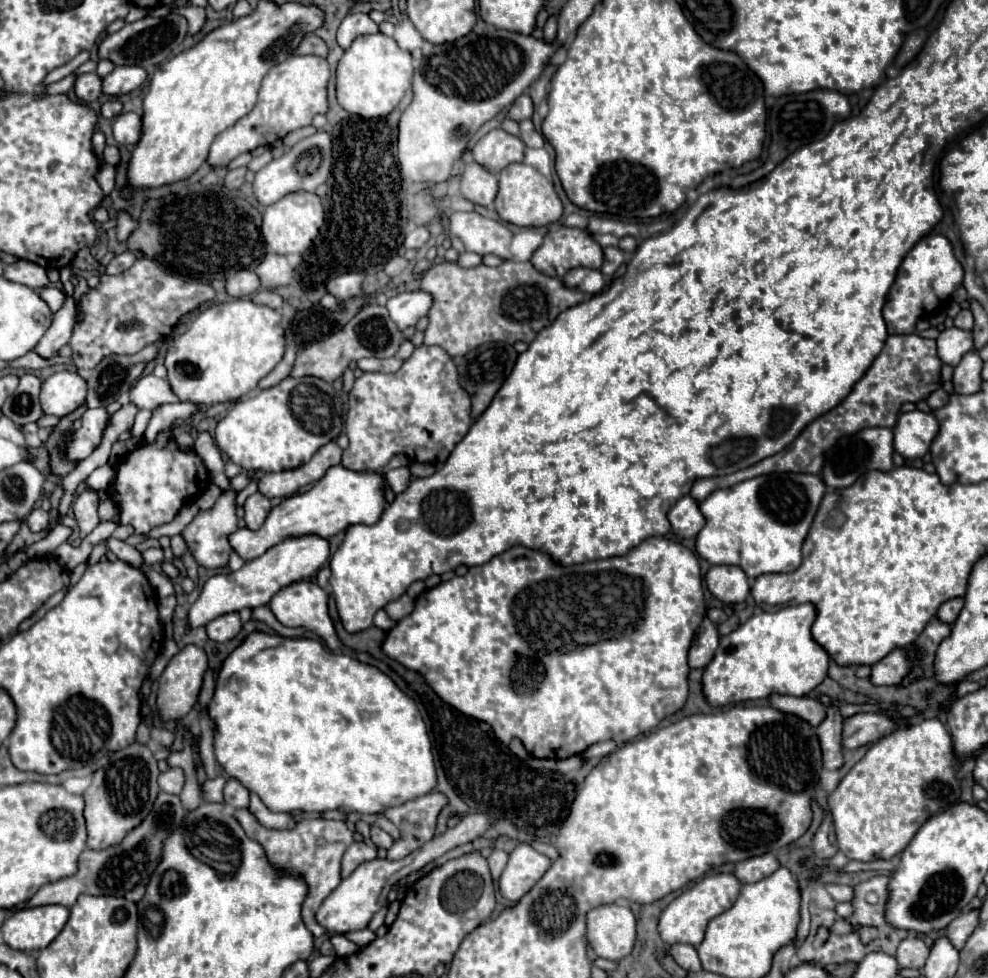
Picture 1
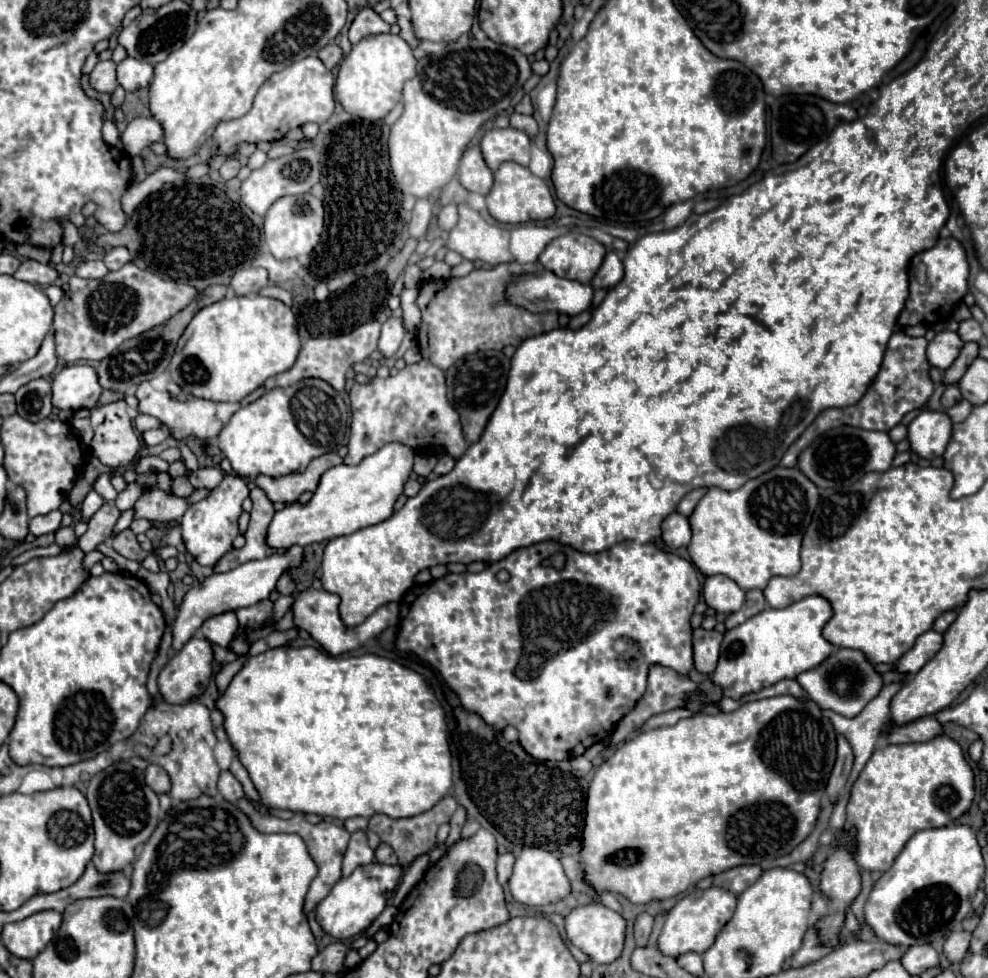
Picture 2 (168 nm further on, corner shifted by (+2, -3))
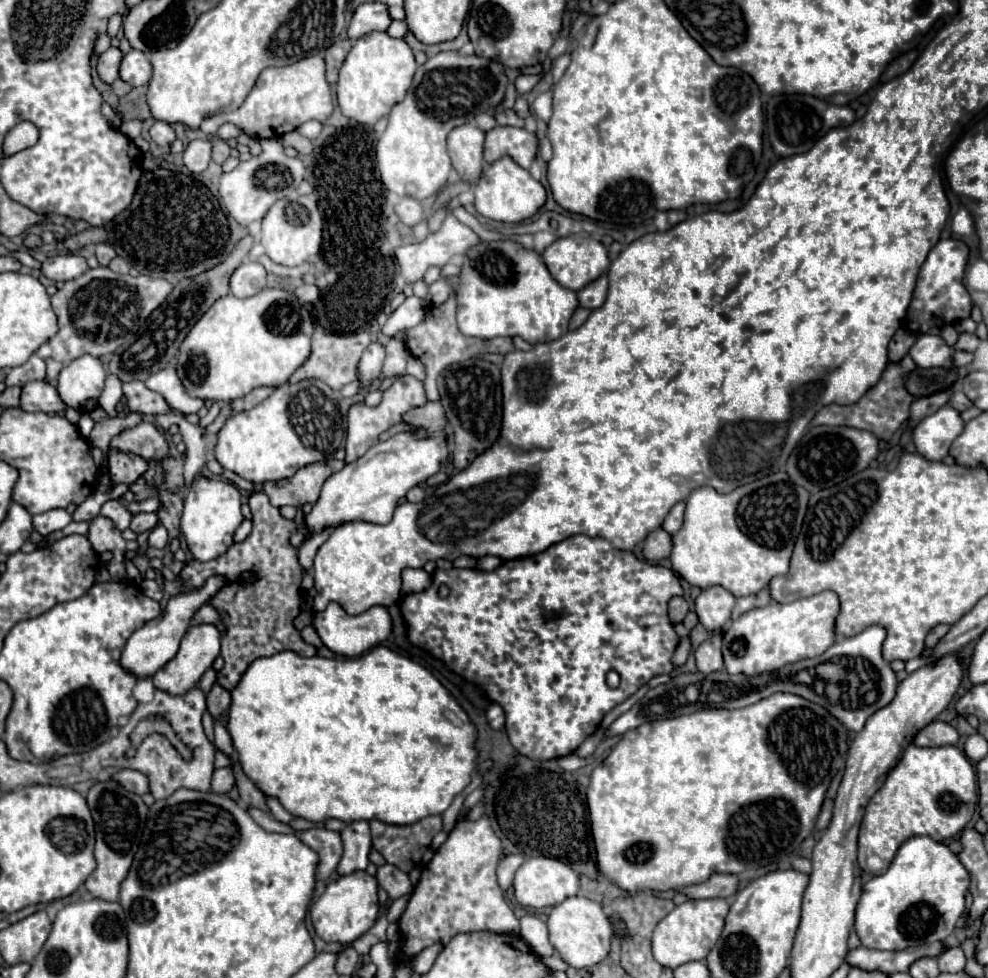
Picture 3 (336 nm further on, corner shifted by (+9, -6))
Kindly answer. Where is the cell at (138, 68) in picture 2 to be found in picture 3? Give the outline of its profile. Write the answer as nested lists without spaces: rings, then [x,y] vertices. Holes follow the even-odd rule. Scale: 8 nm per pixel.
[[[131,49],[121,61],[119,75],[121,75],[123,81],[131,83],[133,87],[139,87],[139,85],[149,83],[151,75],[153,75],[153,67],[151,67],[151,63],[149,63],[149,59],[143,51]]]

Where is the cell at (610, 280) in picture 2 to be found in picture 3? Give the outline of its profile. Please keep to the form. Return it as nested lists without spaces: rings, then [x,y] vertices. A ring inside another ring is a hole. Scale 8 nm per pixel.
[[[601,275],[593,283],[583,287],[581,291],[577,291],[579,307],[585,307],[589,311],[599,309],[605,303],[605,297],[607,297],[607,275]]]

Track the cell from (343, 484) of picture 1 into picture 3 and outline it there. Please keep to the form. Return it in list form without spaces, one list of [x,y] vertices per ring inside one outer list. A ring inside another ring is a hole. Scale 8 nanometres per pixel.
[[[427,401],[421,407],[409,409],[403,415],[403,421],[413,429],[401,431],[383,443],[379,441],[363,457],[345,465],[341,471],[333,473],[325,481],[319,501],[313,505],[313,511],[305,517],[309,531],[319,533],[327,525],[335,527],[339,523],[349,521],[369,521],[385,525],[391,521],[391,515],[399,499],[403,499],[409,489],[425,483],[429,477],[439,473],[441,463],[449,457],[449,423],[441,401]]]

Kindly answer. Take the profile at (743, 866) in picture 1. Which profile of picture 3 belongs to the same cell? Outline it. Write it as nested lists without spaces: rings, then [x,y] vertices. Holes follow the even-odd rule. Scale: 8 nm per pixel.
[[[711,875],[705,883],[689,885],[683,893],[689,899],[711,899],[711,897],[731,897],[737,891],[737,875]]]

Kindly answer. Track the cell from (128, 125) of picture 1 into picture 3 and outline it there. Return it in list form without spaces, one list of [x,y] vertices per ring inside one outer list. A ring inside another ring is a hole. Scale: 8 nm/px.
[[[155,121],[155,125],[151,127],[151,139],[161,147],[171,147],[171,143],[177,139],[177,135],[169,123]]]

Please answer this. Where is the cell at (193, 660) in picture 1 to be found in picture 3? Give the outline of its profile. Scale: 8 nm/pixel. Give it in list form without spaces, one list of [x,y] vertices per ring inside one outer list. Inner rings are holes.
[[[201,623],[201,625],[195,625],[195,627],[189,627],[185,637],[181,639],[181,647],[177,651],[177,655],[165,663],[151,679],[153,679],[153,685],[161,691],[173,691],[173,695],[181,695],[181,691],[189,691],[189,687],[195,687],[201,679],[201,675],[213,665],[213,661],[217,659],[219,655],[219,649],[221,649],[221,633],[215,625],[209,625],[209,623]]]

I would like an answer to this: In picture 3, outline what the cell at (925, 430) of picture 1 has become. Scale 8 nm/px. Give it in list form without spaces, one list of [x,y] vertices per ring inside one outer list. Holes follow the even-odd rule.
[[[949,405],[941,407],[937,413],[923,419],[913,429],[913,441],[917,453],[921,453],[929,461],[941,461],[957,435],[961,435],[965,423],[961,413]]]

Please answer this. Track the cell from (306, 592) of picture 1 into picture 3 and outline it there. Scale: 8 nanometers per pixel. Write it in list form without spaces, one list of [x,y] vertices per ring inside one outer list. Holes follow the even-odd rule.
[[[329,603],[329,607],[325,611],[315,613],[313,627],[317,629],[319,637],[323,639],[323,643],[331,651],[341,653],[341,655],[349,655],[349,657],[357,657],[357,655],[365,653],[367,649],[385,641],[393,631],[393,621],[391,621],[391,615],[385,607],[371,607],[359,615],[347,615],[337,603]]]

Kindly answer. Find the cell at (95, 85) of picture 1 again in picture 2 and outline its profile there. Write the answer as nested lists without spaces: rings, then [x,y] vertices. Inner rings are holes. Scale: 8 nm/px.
[[[112,60],[96,64],[96,68],[90,72],[90,86],[98,92],[112,94],[116,84],[116,64]]]

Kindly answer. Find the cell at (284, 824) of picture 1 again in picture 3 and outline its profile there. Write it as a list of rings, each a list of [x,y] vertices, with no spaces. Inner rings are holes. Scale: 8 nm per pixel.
[[[213,721],[213,727],[215,727],[215,745],[223,751],[223,753],[233,753],[233,743],[231,743],[231,735],[227,731],[227,727],[221,723],[221,721]]]

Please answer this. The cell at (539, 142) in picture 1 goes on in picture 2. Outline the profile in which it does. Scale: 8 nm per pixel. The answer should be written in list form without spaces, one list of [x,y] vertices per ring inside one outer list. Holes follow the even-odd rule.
[[[516,112],[510,116],[510,126],[512,126],[512,128],[516,128],[516,130],[526,132],[530,138],[532,138],[532,136],[536,136],[536,132],[538,132],[538,124],[536,124],[536,120],[534,120],[532,116],[516,114]]]

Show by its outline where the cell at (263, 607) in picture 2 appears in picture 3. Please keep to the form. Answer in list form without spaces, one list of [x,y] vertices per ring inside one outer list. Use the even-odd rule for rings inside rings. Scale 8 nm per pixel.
[[[251,493],[249,507],[253,513],[253,531],[243,543],[235,543],[225,555],[201,563],[197,559],[185,563],[179,577],[189,589],[199,589],[213,575],[221,575],[227,583],[209,599],[209,605],[215,607],[219,619],[225,627],[221,637],[221,657],[225,661],[223,669],[217,673],[217,681],[235,689],[241,681],[247,667],[267,655],[279,651],[295,651],[303,657],[313,657],[317,649],[301,639],[301,633],[295,629],[293,621],[301,613],[301,577],[303,569],[299,565],[297,547],[289,543],[291,533],[295,531],[295,521],[281,517],[279,509],[273,507],[265,493]],[[243,573],[253,573],[253,581],[243,581]]]

